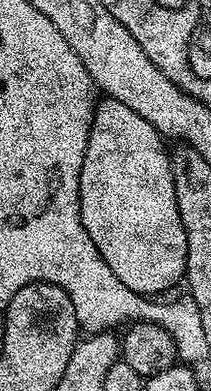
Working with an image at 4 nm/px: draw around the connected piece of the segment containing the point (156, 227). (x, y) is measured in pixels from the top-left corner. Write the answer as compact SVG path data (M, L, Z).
M110 97L97 101L96 110L90 115L86 156L82 160L82 172L80 173L80 215L86 232L90 232L90 240L94 240L94 248L98 248L98 252L102 252L102 260L106 260L106 264L110 264L110 268L114 271L114 276L118 276L118 280L122 280L122 284L126 284L126 288L130 288L138 296L163 295L160 294L163 290L170 289L176 281L180 282L185 277L187 268L187 234L186 229L183 228L182 217L179 215L178 200L175 199L174 172L171 171L169 158L170 150L167 145L165 147L164 145L166 142L161 134L146 120L142 120L142 116L138 116L138 112L126 108L126 104Z

